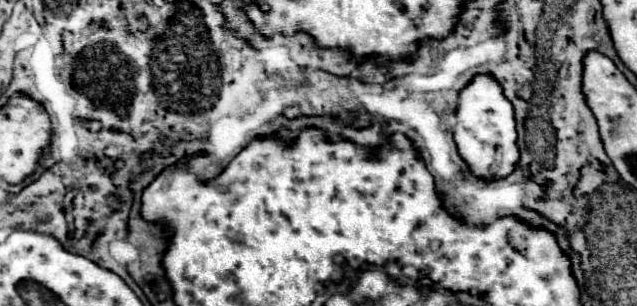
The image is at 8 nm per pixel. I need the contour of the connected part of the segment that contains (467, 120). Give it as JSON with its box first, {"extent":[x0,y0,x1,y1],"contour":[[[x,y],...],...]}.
{"extent":[455,76,519,180],"contour":[[[475,76],[473,82],[461,90],[457,106],[455,142],[459,156],[467,162],[473,176],[481,180],[501,180],[513,174],[519,164],[517,130],[513,118],[513,106],[503,96],[501,84],[493,76]]]}

